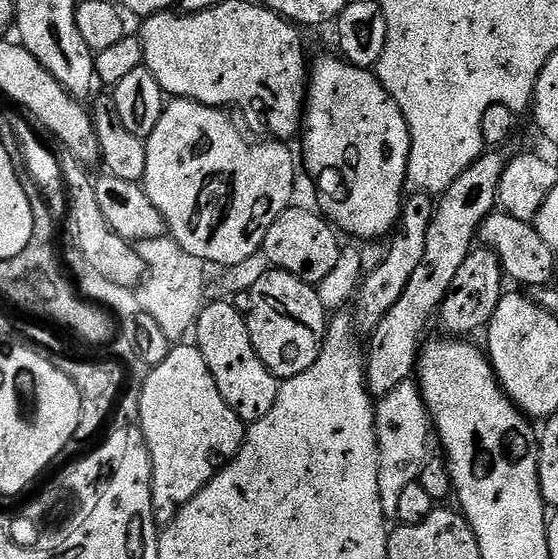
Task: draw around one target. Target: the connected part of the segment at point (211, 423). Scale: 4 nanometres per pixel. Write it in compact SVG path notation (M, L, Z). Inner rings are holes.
M174 345L167 358L161 364L152 367L148 371L149 375L146 376L145 383L141 386L141 419L139 419L139 425L151 456L151 468L153 469L153 475L151 476L151 504L153 505L153 518L159 524L169 523L186 504L191 500L195 500L195 496L199 496L201 489L237 455L245 439L247 429L246 423L242 422L241 417L227 404L227 400L223 400L223 392L219 392L219 388L215 384L215 376L211 376L211 368L207 368L207 360L203 360L203 352L197 349L196 345L185 345Z

